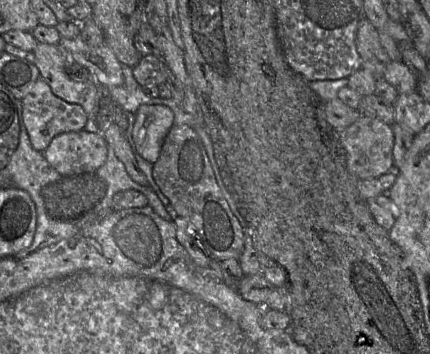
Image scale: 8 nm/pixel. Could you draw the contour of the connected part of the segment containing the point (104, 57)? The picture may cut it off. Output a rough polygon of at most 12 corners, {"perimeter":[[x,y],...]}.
{"perimeter":[[62,37],[69,59],[99,86],[124,84],[122,64],[106,42]]}

